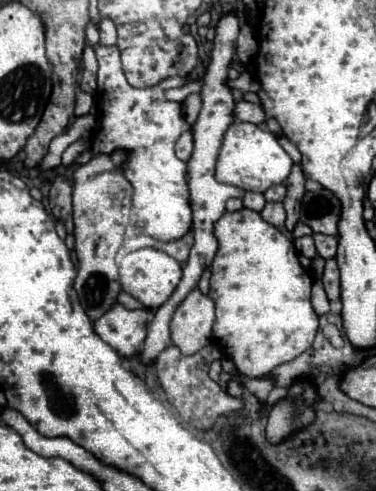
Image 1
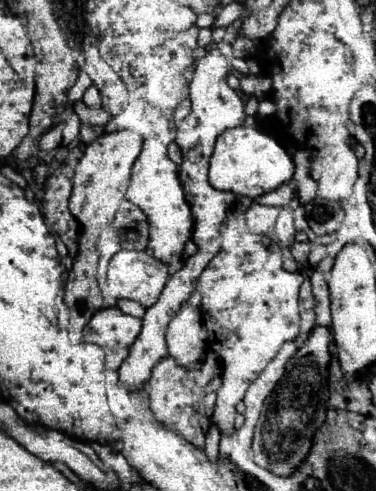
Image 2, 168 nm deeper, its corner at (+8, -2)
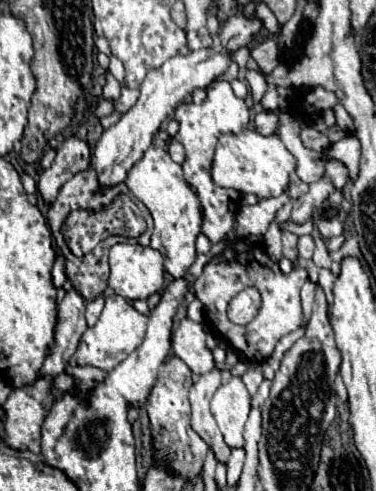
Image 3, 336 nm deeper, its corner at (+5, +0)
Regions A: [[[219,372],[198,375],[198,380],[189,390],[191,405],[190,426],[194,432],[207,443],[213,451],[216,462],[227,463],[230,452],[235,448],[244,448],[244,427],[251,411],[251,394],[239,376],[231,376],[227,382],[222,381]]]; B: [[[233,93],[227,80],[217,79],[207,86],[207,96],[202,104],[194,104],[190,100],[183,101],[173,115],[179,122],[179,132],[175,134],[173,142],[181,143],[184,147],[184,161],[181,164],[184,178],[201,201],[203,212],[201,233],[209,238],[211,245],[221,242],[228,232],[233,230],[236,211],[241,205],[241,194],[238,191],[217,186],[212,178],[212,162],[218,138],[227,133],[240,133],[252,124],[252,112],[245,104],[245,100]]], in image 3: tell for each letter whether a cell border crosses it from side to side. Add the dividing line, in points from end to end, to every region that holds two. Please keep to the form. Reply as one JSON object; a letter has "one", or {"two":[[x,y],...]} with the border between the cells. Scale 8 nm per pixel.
{"A":{"two":[[223,382],[210,398],[209,411],[224,441],[231,449]]},"B":"one"}

